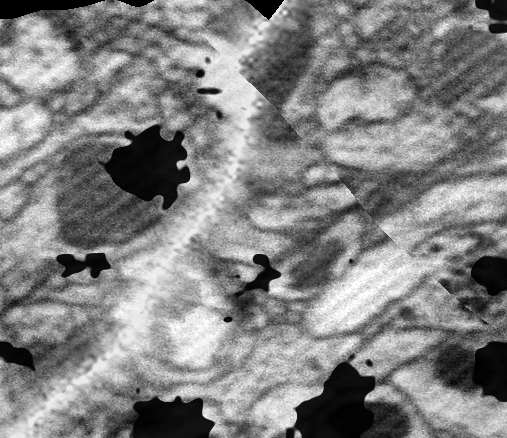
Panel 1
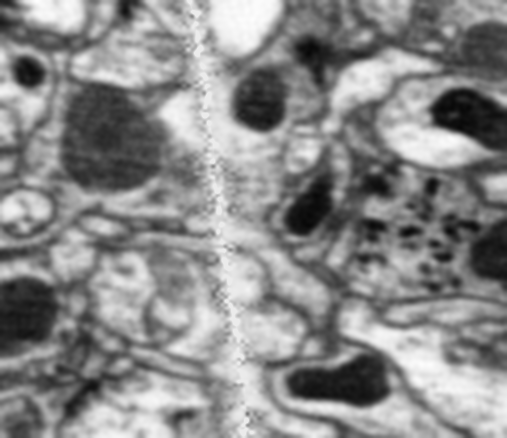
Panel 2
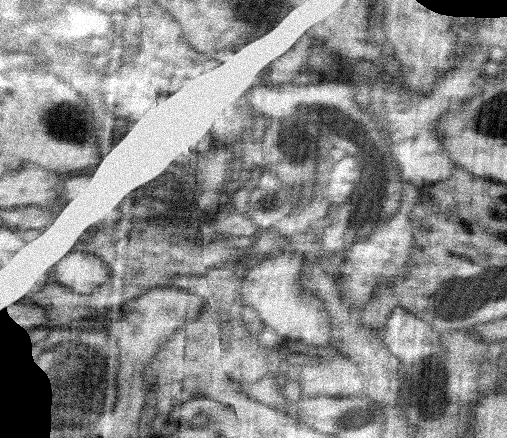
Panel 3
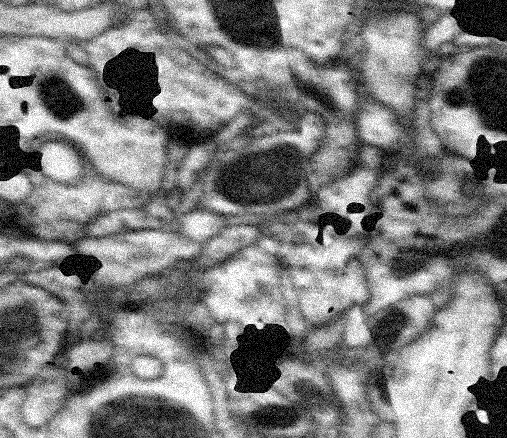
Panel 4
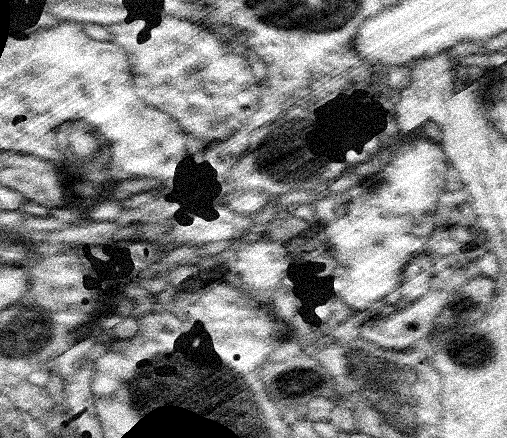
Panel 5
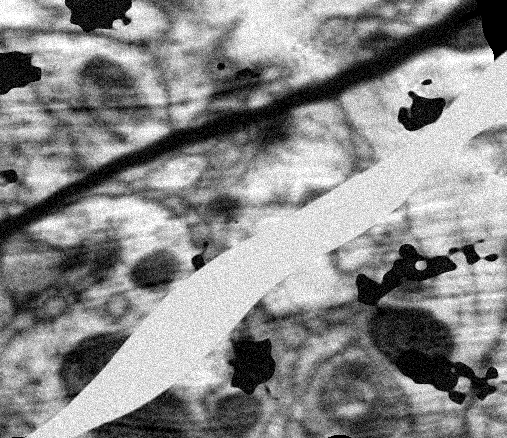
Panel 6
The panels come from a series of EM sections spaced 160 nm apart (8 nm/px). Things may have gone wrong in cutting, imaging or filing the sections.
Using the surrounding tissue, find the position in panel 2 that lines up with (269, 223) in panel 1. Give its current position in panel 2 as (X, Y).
(247, 180)

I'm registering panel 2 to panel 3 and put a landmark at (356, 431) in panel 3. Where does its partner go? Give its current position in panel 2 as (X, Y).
(292, 402)

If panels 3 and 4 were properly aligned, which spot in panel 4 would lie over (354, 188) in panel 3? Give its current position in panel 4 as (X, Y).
(312, 149)

